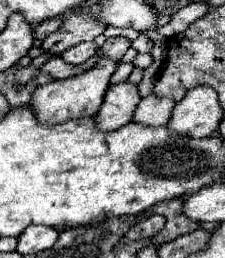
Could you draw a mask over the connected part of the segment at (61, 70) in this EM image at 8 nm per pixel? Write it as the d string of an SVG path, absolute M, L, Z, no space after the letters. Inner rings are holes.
M55 56L55 58L51 58L49 62L43 64L43 72L51 74L53 78L71 78L71 76L77 76L77 74L89 70L89 68L93 68L93 64L87 64L85 62L81 66L73 66L73 64L63 62L61 56Z

